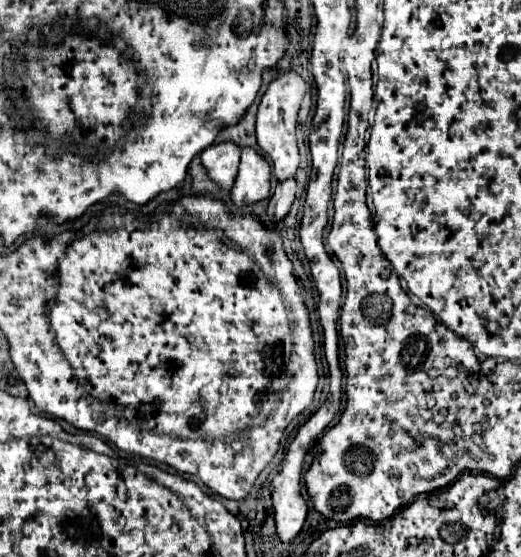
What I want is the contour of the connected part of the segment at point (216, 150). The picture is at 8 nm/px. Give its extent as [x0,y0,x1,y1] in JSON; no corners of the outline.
[201,144,241,192]

